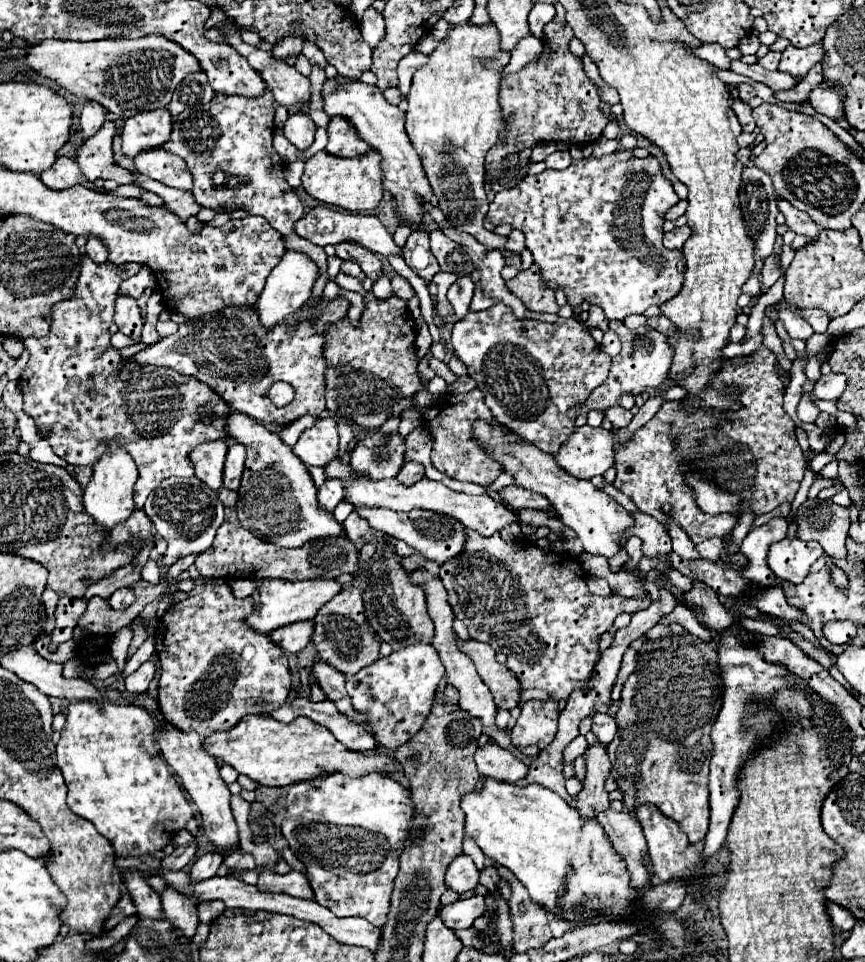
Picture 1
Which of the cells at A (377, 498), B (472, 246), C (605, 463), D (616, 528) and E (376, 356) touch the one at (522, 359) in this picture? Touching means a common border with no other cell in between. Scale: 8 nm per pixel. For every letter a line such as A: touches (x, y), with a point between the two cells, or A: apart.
A: apart
B: touches (503, 304)
C: touches (564, 442)
D: touches (530, 442)
E: apart

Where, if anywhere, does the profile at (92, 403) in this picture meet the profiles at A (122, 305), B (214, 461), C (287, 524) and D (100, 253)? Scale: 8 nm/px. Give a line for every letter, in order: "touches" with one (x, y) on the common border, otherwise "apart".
A: touches (113, 308)
B: touches (198, 446)
C: touches (227, 423)
D: touches (94, 261)

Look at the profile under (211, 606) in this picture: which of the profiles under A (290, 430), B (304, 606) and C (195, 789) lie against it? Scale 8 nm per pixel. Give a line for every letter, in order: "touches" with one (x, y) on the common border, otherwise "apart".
A: apart
B: touches (250, 626)
C: touches (183, 730)

